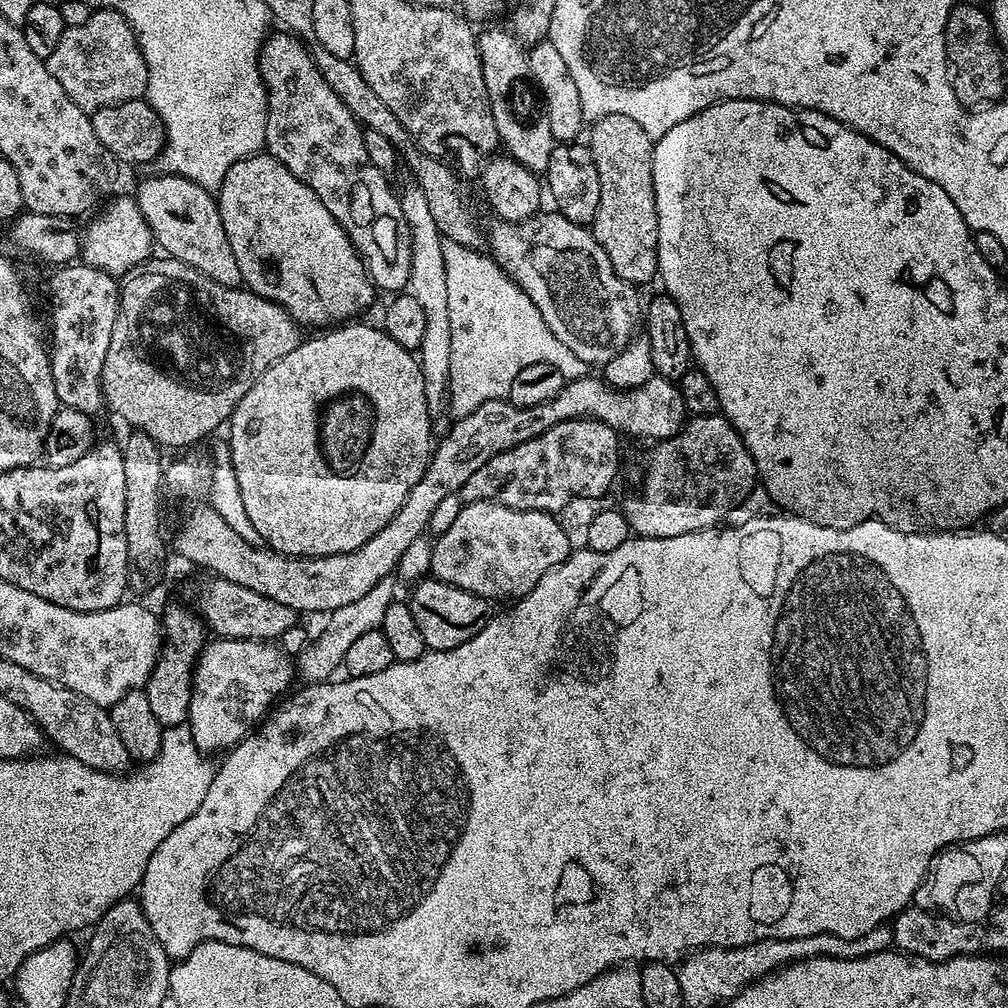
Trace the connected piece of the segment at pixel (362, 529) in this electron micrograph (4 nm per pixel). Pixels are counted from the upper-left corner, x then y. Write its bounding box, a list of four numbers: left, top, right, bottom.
[226,322,434,556]

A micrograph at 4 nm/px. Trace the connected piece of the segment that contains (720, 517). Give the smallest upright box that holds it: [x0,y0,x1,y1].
[622,414,758,540]

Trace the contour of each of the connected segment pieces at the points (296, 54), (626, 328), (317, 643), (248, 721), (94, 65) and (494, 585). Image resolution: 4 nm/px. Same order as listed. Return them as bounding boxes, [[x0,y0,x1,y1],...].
[[260,30,412,294],[486,210,642,366],[298,575,398,682],[187,638,294,752],[46,8,148,114],[431,500,572,602]]

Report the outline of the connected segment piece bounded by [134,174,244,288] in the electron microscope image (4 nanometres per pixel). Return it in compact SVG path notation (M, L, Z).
M155 174L149 180L140 184L140 189L134 192L137 206L152 231L153 241L165 248L167 255L174 260L181 260L190 265L194 270L206 274L214 282L218 282L227 288L238 288L244 284L242 270L238 270L238 258L234 258L234 250L230 250L230 238L226 238L226 230L222 226L220 206L217 197L211 191L194 182L190 182L181 176L167 174Z

